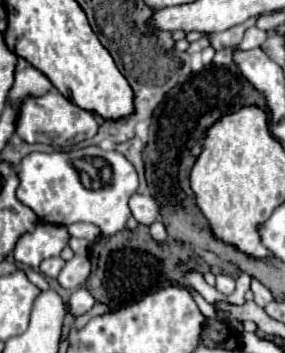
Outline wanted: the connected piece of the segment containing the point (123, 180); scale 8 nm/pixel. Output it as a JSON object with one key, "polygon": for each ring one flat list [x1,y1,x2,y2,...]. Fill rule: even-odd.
{"polygon":[[88,146,72,152,30,152,20,160,18,166,18,200,28,206,40,222,48,224,62,224,70,226,74,222,92,222,100,226,104,236,112,236,126,228,126,220,130,216,128,210,128,198,138,188,138,174,134,166,116,150,100,150,98,146],[84,156,100,156,108,162,112,170,112,180,108,184,102,184,100,188,84,188,78,176,78,170,74,168,74,158]]}

